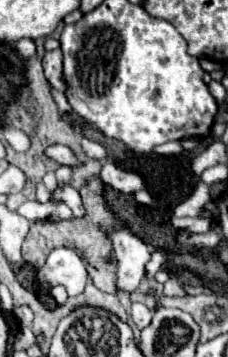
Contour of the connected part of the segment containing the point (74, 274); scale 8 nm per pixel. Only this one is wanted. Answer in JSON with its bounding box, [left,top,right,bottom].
[36,248,88,296]

